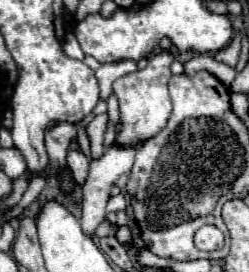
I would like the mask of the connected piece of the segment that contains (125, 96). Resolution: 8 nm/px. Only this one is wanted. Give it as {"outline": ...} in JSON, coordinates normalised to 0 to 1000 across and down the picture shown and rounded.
{"outline":[[[631,191],[598,213],[598,235],[582,257],[550,257],[454,301],[454,338],[478,360],[478,397],[486,397],[486,434],[478,434],[486,485],[470,493],[470,515],[462,515],[470,529],[550,537],[663,471],[671,434],[687,419],[687,360],[671,331],[671,301],[687,287],[687,257],[679,257],[687,228],[695,228],[687,191]]]}

